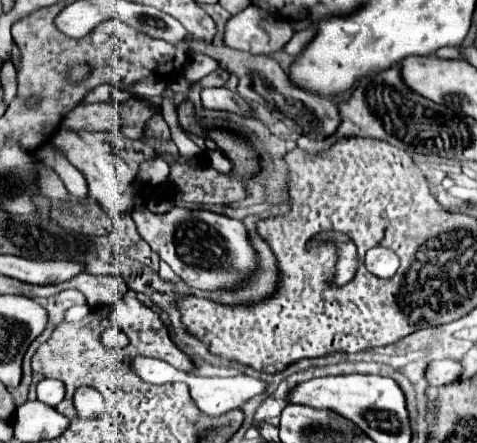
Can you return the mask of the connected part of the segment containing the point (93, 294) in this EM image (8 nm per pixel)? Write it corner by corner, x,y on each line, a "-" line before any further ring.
81,272
79,276
59,284
59,286
41,286
39,290
43,296
53,296
55,292
61,290
61,286
84,286
83,288
74,288
79,290
86,297
90,307
111,305
119,302
119,298
125,296
127,284
119,276
91,276
87,272

